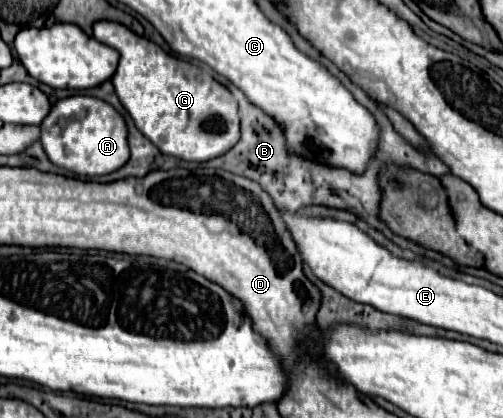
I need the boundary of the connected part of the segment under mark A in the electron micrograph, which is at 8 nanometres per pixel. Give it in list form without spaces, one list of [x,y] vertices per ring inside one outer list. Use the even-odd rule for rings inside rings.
[[[70,96],[58,100],[42,122],[40,142],[48,158],[78,176],[102,176],[118,170],[130,158],[128,128],[124,118],[104,100],[92,96]]]

